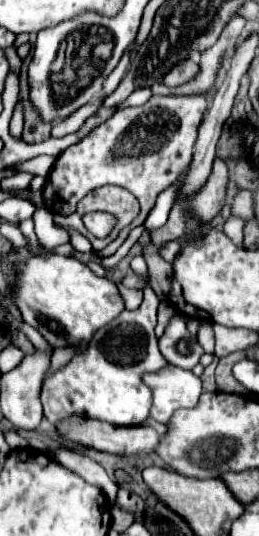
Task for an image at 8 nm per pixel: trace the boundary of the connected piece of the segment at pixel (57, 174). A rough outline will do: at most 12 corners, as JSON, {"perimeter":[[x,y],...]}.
{"perimeter":[[215,90],[117,108],[57,158],[42,191],[69,216],[107,184],[141,214],[189,168]]}

